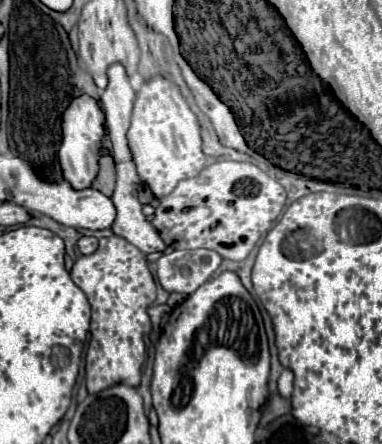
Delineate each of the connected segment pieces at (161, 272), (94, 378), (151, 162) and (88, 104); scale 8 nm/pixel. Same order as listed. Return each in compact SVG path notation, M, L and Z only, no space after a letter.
M210 249L172 251L158 259L158 281L166 291L194 293L220 267L222 257Z
M118 235L102 237L100 247L92 255L76 259L70 277L86 293L88 303L92 305L92 337L86 353L88 393L100 393L118 383L138 387L146 357L144 335L152 329L148 307L156 299L156 283L144 253Z
M154 77L142 85L132 111L128 143L142 183L150 187L158 199L166 197L182 179L196 177L206 165L196 115L190 111L178 87L164 77Z
M86 95L74 99L62 117L62 145L60 145L58 157L60 157L64 177L66 181L70 181L70 185L74 185L74 189L90 187L92 179L98 173L98 149L102 145L110 149L108 137L104 139L102 123L104 123L104 113L98 109L96 101Z

